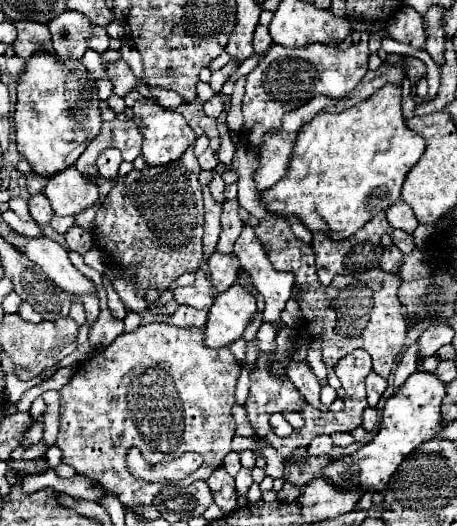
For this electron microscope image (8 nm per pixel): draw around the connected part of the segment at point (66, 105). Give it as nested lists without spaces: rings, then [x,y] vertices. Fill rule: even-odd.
[[[33,55],[17,81],[17,151],[41,177],[55,177],[73,167],[103,123],[93,75],[77,59],[67,59],[65,65],[59,61],[57,55]]]

